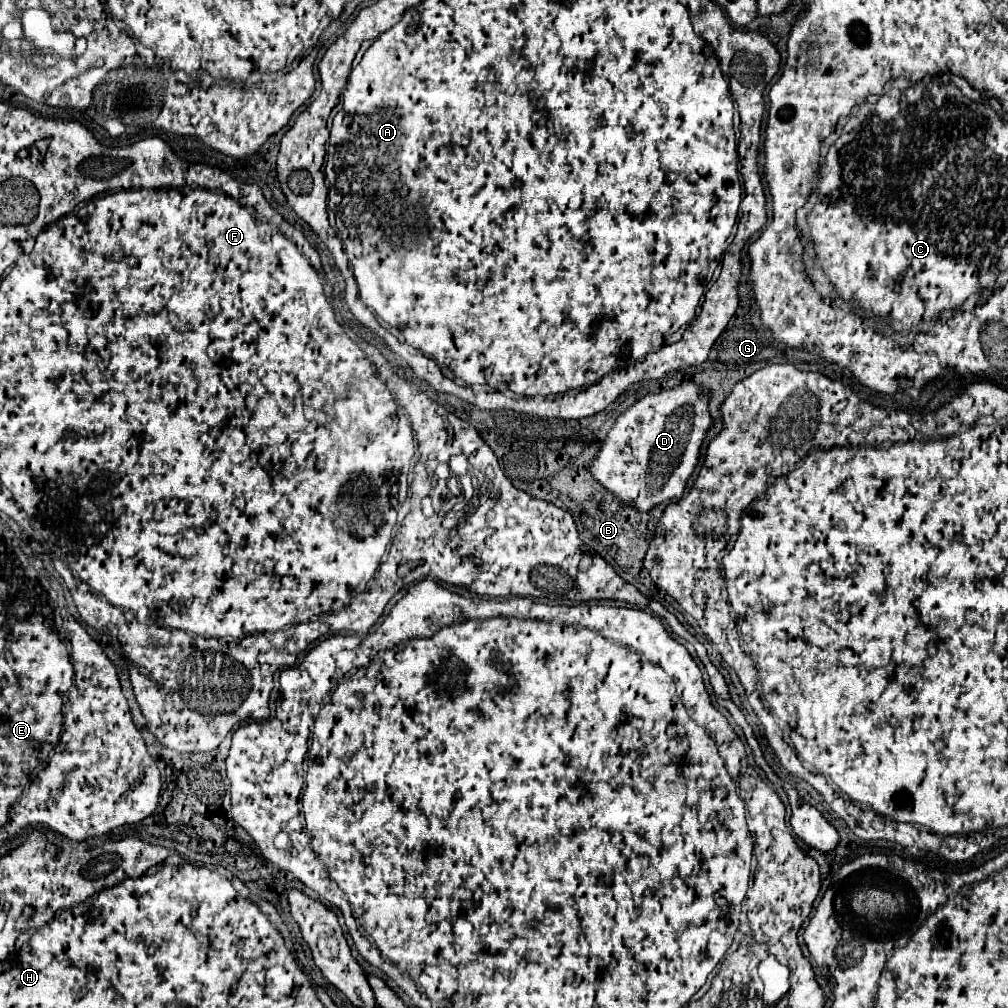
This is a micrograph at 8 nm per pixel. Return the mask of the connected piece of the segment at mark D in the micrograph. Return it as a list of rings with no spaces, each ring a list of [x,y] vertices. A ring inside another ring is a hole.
[[[688,379],[678,387],[644,395],[616,419],[588,471],[620,505],[634,505],[642,513],[658,503],[682,499],[706,431],[712,427],[708,403],[710,391]]]

